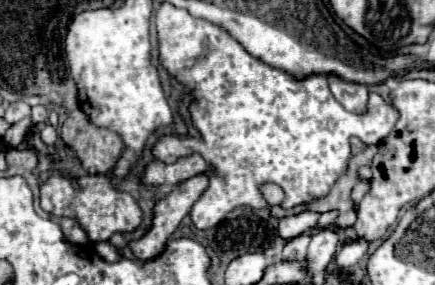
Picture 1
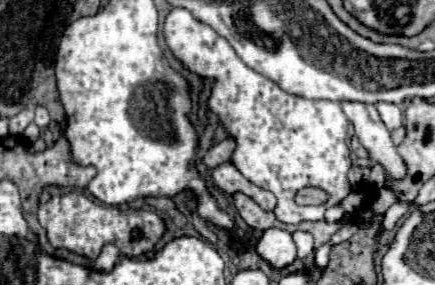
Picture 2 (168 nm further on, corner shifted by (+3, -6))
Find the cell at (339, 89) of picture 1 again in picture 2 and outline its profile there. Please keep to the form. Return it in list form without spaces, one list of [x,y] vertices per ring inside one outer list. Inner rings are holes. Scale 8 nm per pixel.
[[[341,102],[341,108],[349,122],[355,126],[355,134],[359,136],[361,144],[369,150],[371,158],[385,168],[387,178],[403,178],[405,164],[397,156],[397,150],[389,138],[389,130],[379,118],[375,106],[365,102]]]

